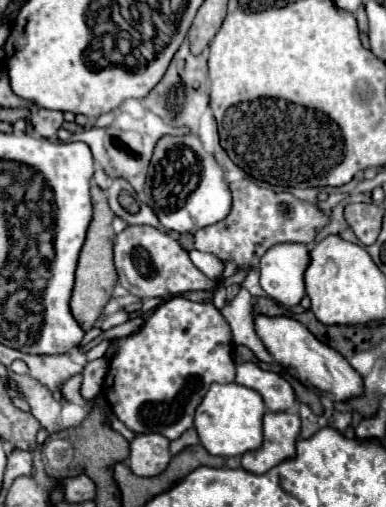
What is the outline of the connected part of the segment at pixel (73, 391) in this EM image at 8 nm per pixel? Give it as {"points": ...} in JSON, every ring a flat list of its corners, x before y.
{"points":[[73,375,73,379,67,379,67,383,65,383,65,387,63,387,65,401,71,401,71,403,81,403,79,387,81,387,81,375]]}

